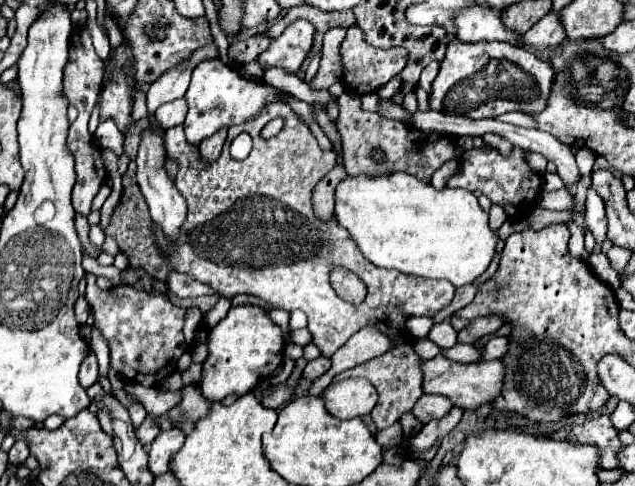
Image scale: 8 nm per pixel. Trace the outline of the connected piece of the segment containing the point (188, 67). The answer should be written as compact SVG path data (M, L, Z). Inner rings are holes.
M209 43L209 45L201 47L199 51L195 51L187 61L171 67L157 81L153 81L147 89L149 115L153 115L159 105L173 101L173 99L181 99L185 95L185 89L189 85L189 77L191 77L193 69L197 67L197 63L213 59L213 57L219 57L219 49L215 43Z

